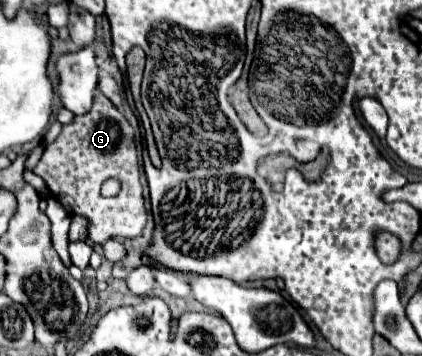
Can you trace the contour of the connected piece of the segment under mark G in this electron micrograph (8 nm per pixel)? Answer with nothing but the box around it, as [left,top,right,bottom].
[32,90,148,244]

